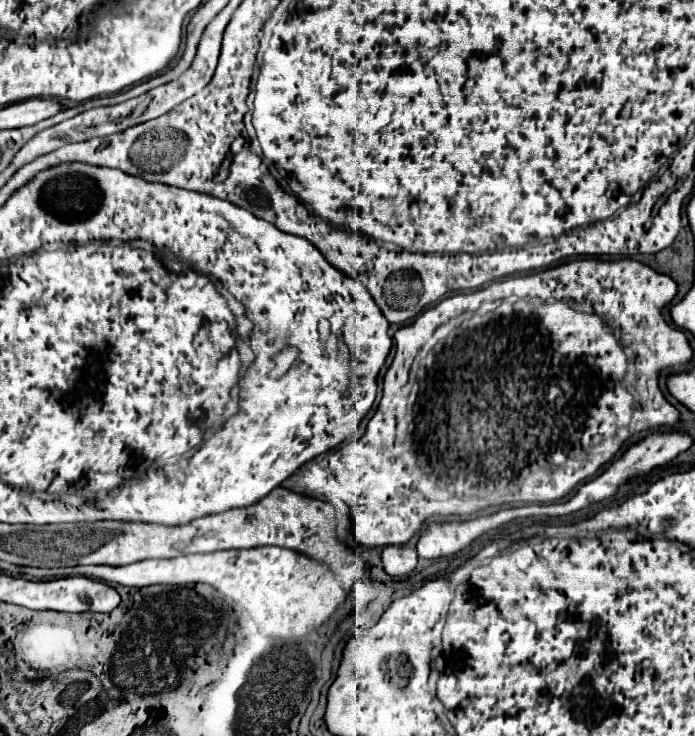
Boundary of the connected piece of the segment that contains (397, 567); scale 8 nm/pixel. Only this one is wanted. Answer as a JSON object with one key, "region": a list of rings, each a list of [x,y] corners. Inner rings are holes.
{"region":[[[402,545],[402,547],[384,547],[384,551],[382,551],[384,571],[392,577],[412,573],[416,563],[418,563],[418,553],[412,547],[406,547],[406,545]]]}

